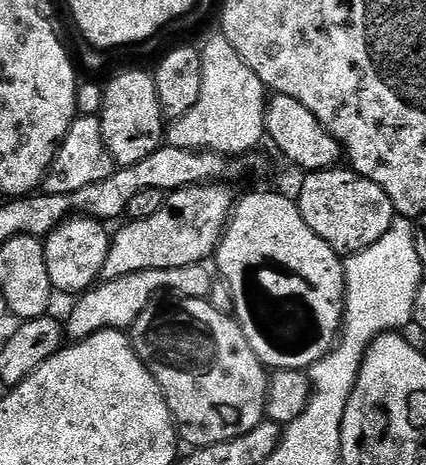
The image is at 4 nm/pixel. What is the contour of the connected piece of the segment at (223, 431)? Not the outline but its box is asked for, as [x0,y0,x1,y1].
[129,299,269,448]

